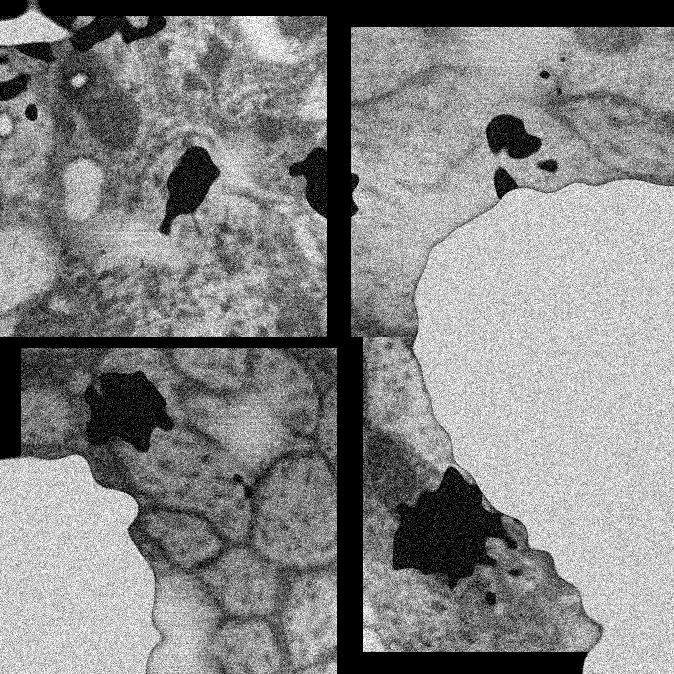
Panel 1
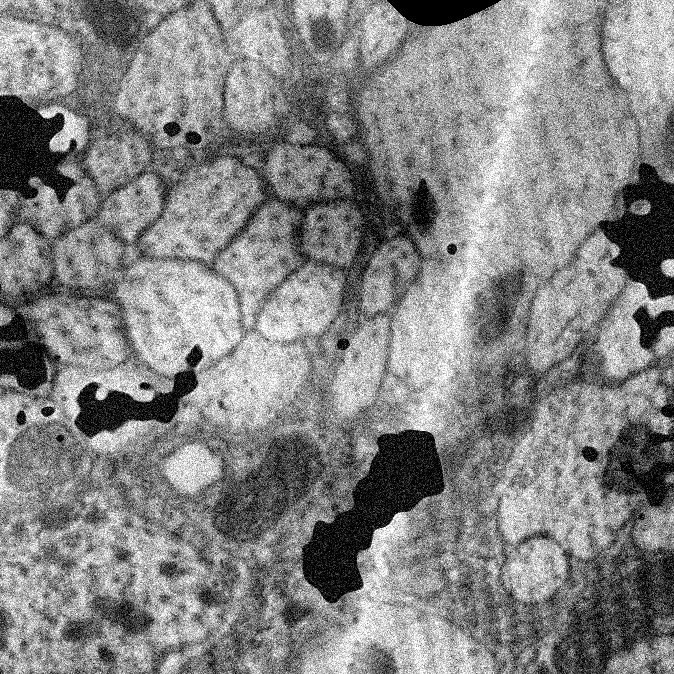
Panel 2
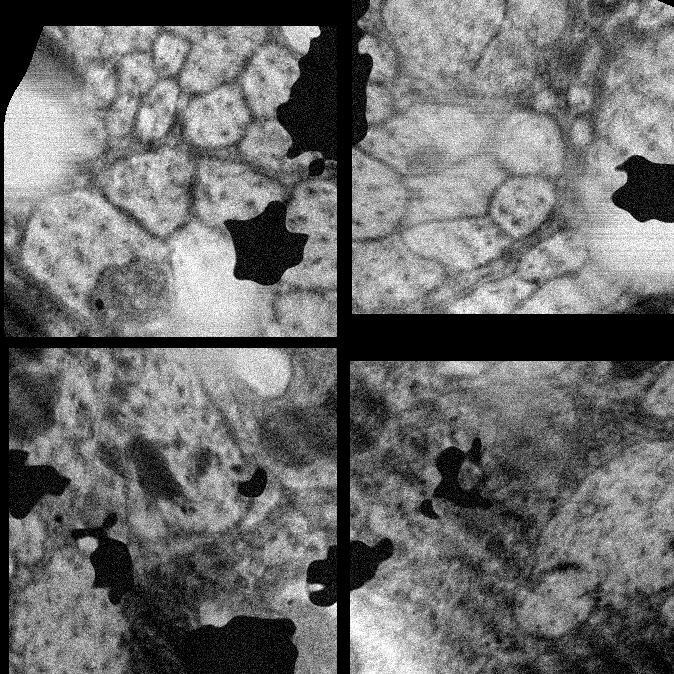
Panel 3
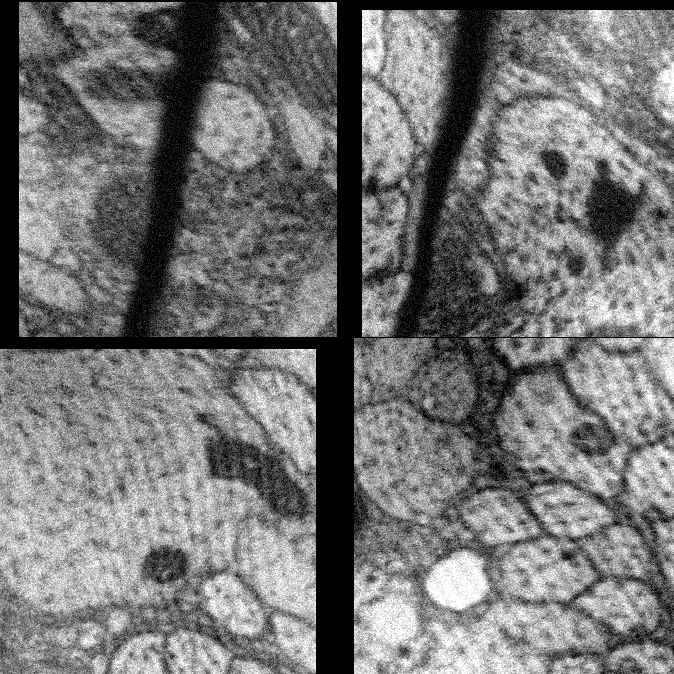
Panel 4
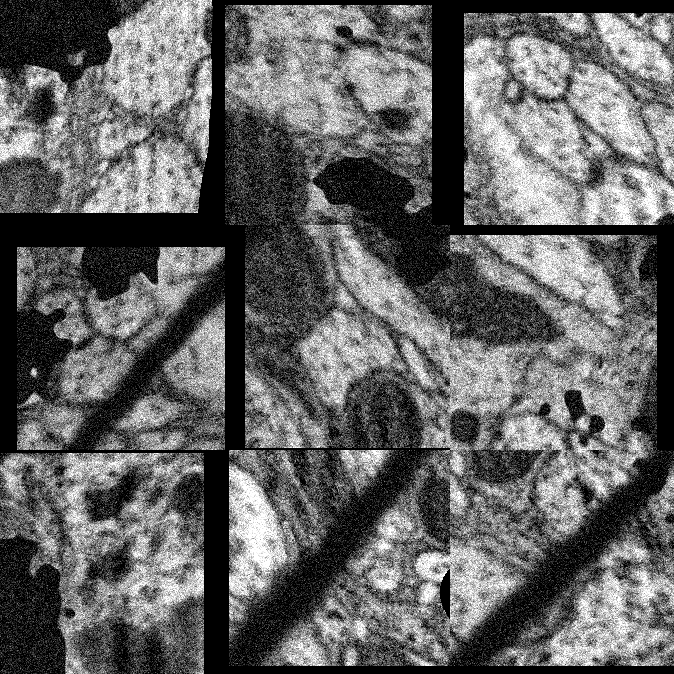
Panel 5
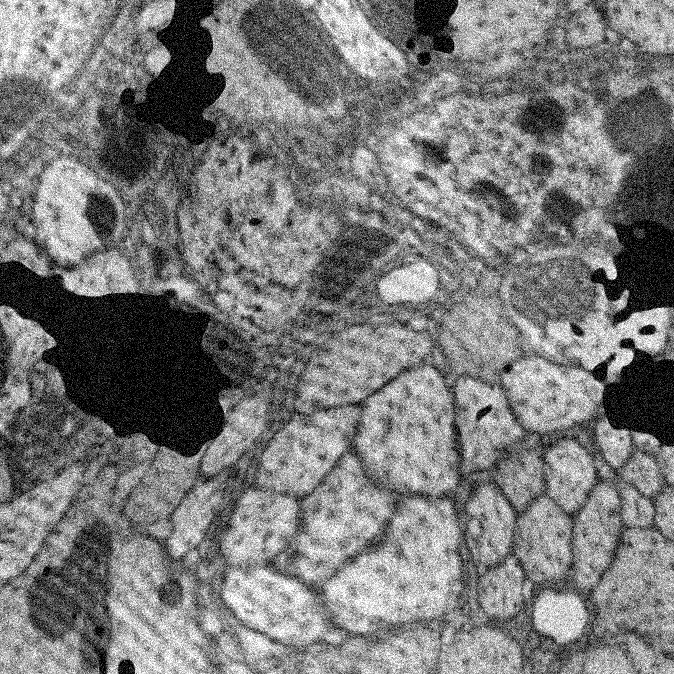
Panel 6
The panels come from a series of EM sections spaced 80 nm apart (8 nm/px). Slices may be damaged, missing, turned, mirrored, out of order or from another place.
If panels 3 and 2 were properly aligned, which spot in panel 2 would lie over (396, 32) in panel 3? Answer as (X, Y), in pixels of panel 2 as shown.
(139, 115)

